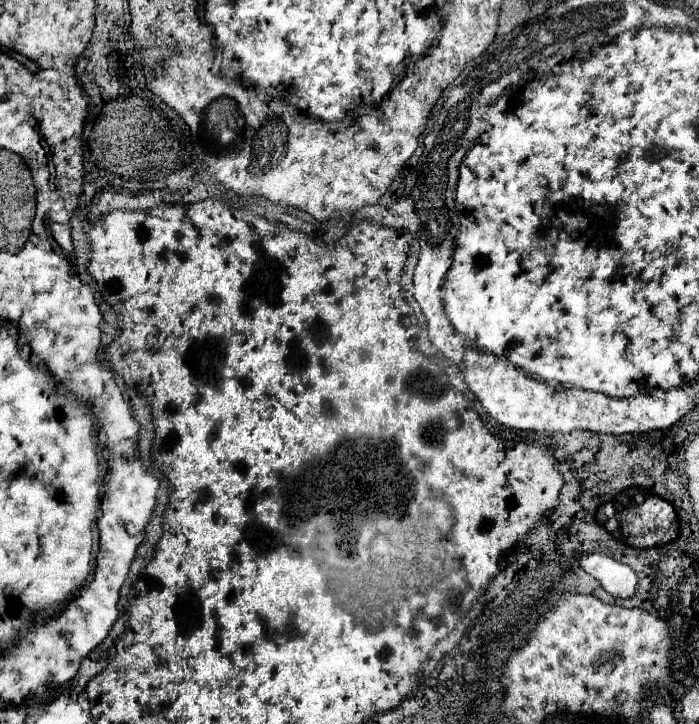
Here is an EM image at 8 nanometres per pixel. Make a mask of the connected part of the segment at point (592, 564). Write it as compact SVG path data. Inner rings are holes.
M592 552L592 554L578 554L578 564L592 576L596 578L606 592L610 592L616 598L630 598L636 592L638 576L636 572L610 558L608 554L602 552Z

